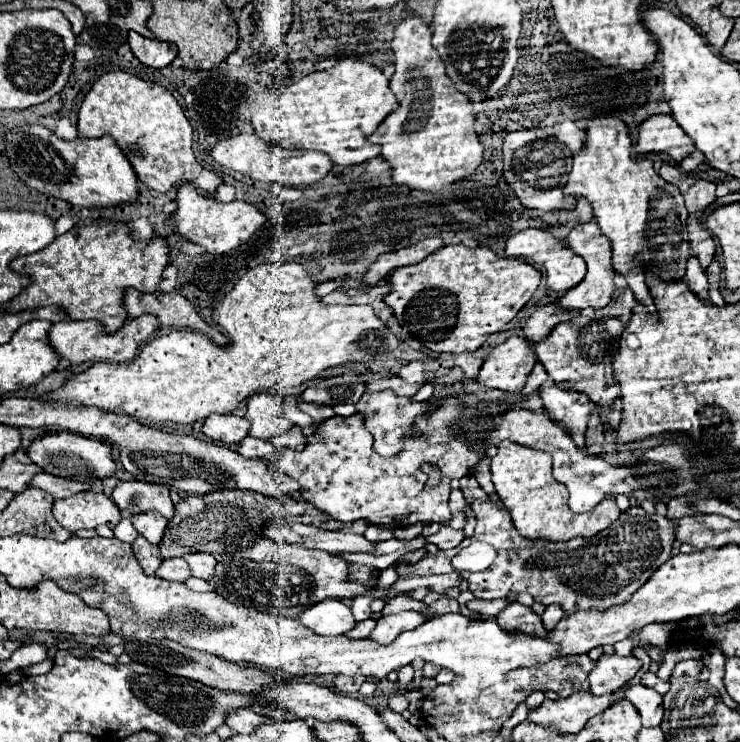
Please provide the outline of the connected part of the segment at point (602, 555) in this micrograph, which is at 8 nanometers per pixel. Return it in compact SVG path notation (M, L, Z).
M473 500L471 510L477 518L473 536L497 550L497 558L487 570L469 574L467 578L469 590L483 600L505 598L509 592L529 592L537 602L545 606L557 602L567 612L587 608L607 610L629 600L629 596L669 560L671 544L675 542L675 524L667 518L657 518L647 528L647 514L641 508L625 510L615 524L591 538L579 536L559 544L523 540L515 532L507 512L499 510L493 502Z

